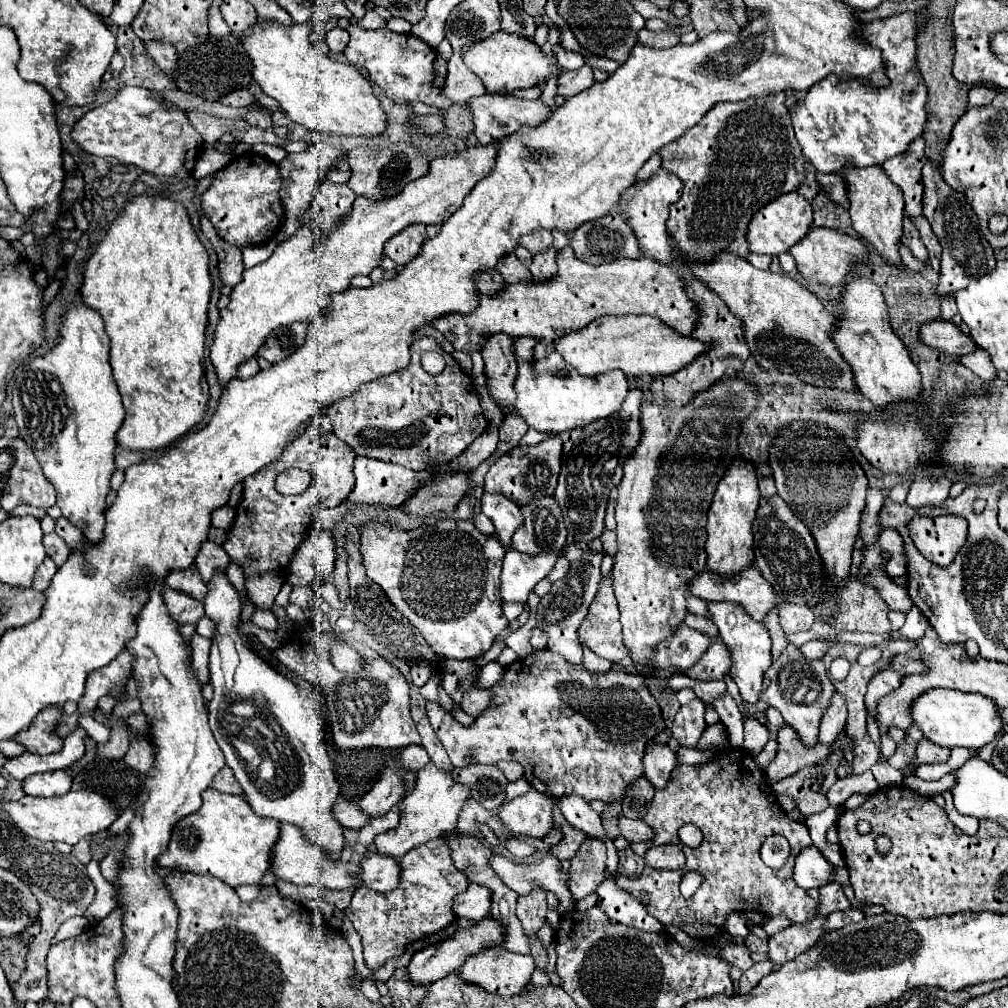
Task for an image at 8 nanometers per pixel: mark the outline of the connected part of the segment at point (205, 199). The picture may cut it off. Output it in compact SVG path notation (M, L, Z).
M257 153L237 155L223 171L217 171L211 179L209 189L201 195L203 213L213 223L215 231L223 241L235 247L263 245L277 235L283 207L279 199L281 175L277 165Z

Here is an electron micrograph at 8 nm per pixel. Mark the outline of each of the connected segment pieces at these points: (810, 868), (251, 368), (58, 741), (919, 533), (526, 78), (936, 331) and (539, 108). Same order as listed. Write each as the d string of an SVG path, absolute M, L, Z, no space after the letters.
M817 845L803 847L799 855L795 857L795 867L793 867L793 879L801 889L813 889L821 887L829 881L829 877L835 873L835 867L831 867Z
M249 359L247 363L241 363L239 365L239 379L249 379L253 375L259 373L259 365L257 365L257 359Z
M43 709L39 717L31 723L31 729L23 729L19 737L15 737L17 743L21 743L29 753L49 755L59 749L63 749L63 739L55 733L57 721L63 715L63 709Z
M959 515L915 517L907 529L919 553L943 567L953 561L967 539L967 521Z
M499 31L485 41L479 41L463 51L467 67L483 81L489 93L513 93L519 89L529 89L535 85L545 85L549 77L561 75L559 63L551 63L545 51L535 43L535 39L523 37L519 33Z
M941 319L921 325L921 339L927 345L943 351L945 355L961 357L977 349L975 341L969 335L965 335L955 323L941 321Z
M489 93L469 101L469 109L473 113L475 135L481 145L487 145L491 141L501 141L503 137L511 135L521 125L539 125L539 123L547 121L553 113L553 109L549 105L545 105L541 99L531 101L531 99L519 99L519 97L511 97L511 95L489 95Z

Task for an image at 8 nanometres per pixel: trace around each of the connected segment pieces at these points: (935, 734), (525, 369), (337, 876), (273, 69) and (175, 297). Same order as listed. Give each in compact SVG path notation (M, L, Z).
M931 689L911 705L913 721L923 729L923 735L943 747L965 747L979 751L1003 733L1005 721L999 707L985 695L961 693L953 689Z
M553 351L545 359L535 361L519 361L519 375L513 385L517 399L513 403L513 411L527 421L529 427L543 433L563 433L575 427L589 425L593 419L607 417L619 411L623 399L629 391L629 381L621 371L599 373L595 377L579 375L571 365L563 361L563 357Z
M281 823L281 837L279 837L273 853L275 855L273 855L271 871L283 881L291 881L295 885L309 885L309 883L325 885L329 889L349 889L349 887L357 887L357 883L359 883L359 863L357 861L347 861L347 863L331 861L317 847L313 847L305 839L301 829L297 829L295 825Z
M309 21L309 23L293 23L289 27L277 25L277 23L267 23L267 25L255 25L249 33L249 37L243 37L243 47L249 53L249 57L255 63L253 77L261 85L263 93L273 97L281 109L287 113L287 117L315 133L321 135L357 135L357 137L379 137L387 129L387 115L379 103L379 99L373 93L371 83L361 75L361 71L351 65L351 63L341 63L333 61L327 55L319 53L311 41L309 35L317 29L319 25Z
M135 195L131 201L127 201L127 205L123 207L123 211L115 217L115 221L111 223L111 227L107 229L105 237L99 241L93 257L89 257L89 261L85 263L85 279L83 279L83 287L81 287L81 295L83 301L87 305L91 305L95 311L101 313L103 321L105 321L105 331L111 339L111 367L113 367L113 377L117 381L119 393L123 397L123 405L125 405L125 421L117 433L117 443L123 449L163 449L169 443L173 443L175 439L179 439L181 435L185 435L191 427L195 427L205 413L205 405L209 399L209 387L205 383L205 393L201 387L201 377L203 377L203 365L201 365L201 355L205 353L205 329L207 329L207 305L211 301L211 291L213 291L213 281L211 281L211 267L209 267L209 253L205 249L205 245L199 241L197 233L193 231L191 225L191 217L185 209L183 203L177 203L173 199L167 197L151 197L151 195Z

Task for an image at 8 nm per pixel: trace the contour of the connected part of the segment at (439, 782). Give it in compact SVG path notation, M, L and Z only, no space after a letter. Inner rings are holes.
M427 763L421 771L417 771L417 783L413 791L405 795L405 799L399 801L399 811L401 811L399 825L375 837L377 853L391 855L391 857L403 857L409 849L423 845L431 839L439 839L445 831L449 833L455 831L457 815L469 797L471 797L471 789L467 789L467 785L459 785L451 777L451 773L435 767L433 763Z

